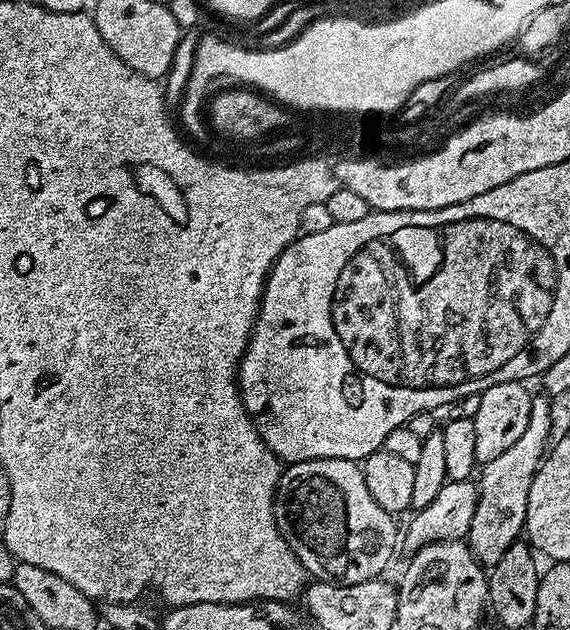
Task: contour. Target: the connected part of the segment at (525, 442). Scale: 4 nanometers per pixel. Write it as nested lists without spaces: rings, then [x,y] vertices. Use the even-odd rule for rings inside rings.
[[[535,396],[532,400],[532,411],[524,435],[520,435],[520,439],[516,439],[516,443],[512,443],[512,447],[508,447],[504,455],[496,455],[496,459],[485,462],[477,474],[478,502],[476,515],[472,515],[468,544],[474,558],[483,567],[500,563],[504,551],[508,551],[508,547],[512,547],[515,541],[523,536],[528,511],[528,491],[532,487],[534,473],[542,466],[542,459],[546,456],[552,441],[552,436],[550,437],[552,401],[549,396],[541,396]]]

